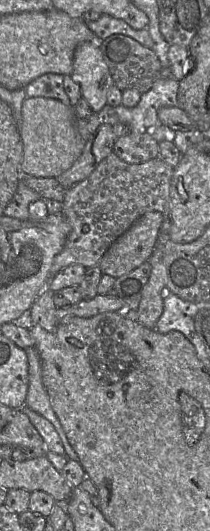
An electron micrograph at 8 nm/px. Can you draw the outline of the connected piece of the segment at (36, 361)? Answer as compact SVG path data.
M34 347L24 350L27 353L29 365L29 387L25 406L37 412L53 424L61 438L66 456L69 460L78 461L78 455L70 444L65 431L51 406L48 393L42 383L39 352Z

